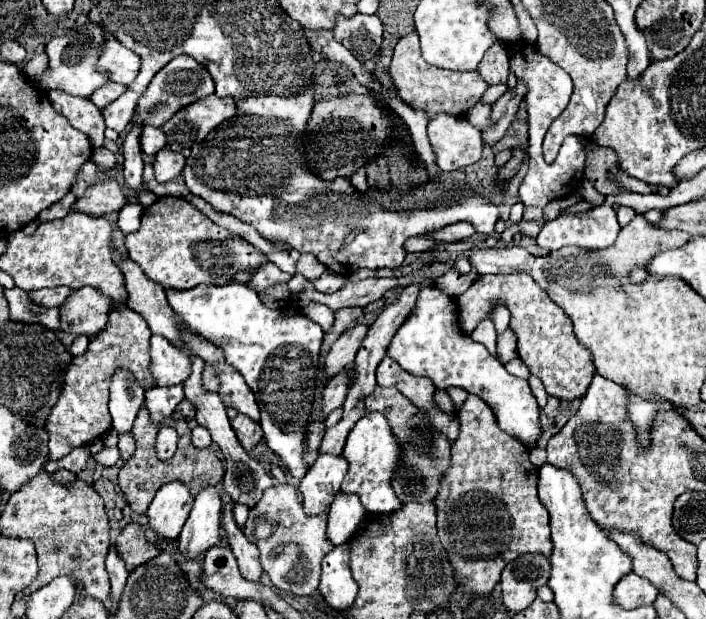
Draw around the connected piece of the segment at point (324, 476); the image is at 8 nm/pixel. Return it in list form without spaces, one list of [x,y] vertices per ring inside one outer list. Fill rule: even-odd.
[[[318,456],[318,460],[306,472],[300,484],[300,492],[304,496],[304,510],[308,512],[308,516],[328,512],[336,492],[340,492],[340,484],[346,472],[348,464],[344,464],[342,456]]]

